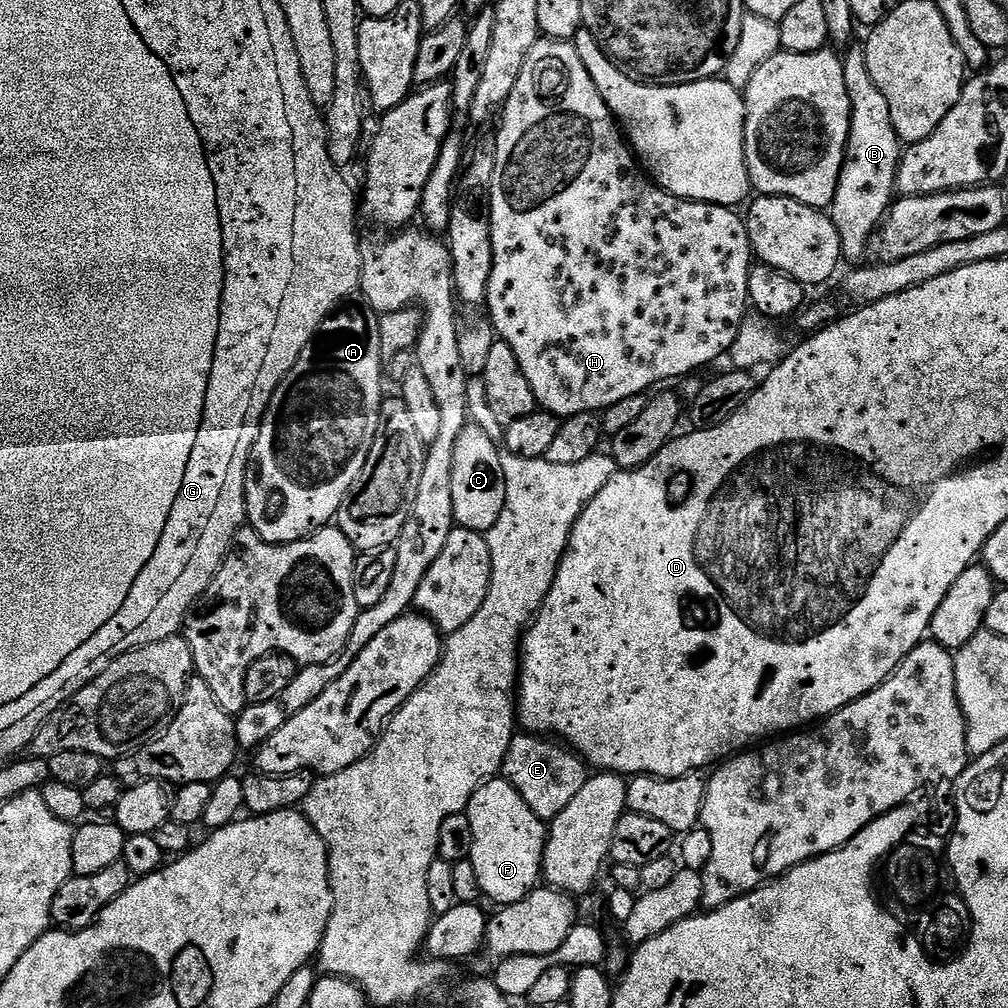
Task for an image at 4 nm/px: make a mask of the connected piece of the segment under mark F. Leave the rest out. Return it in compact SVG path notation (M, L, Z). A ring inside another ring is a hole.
M489 778L480 785L479 790L470 798L467 809L470 818L470 834L472 835L472 855L474 874L478 874L478 886L485 897L496 903L496 906L522 902L526 894L530 894L542 880L544 867L544 841L546 839L545 821L539 820L522 802L522 794L510 786L510 782L503 778Z

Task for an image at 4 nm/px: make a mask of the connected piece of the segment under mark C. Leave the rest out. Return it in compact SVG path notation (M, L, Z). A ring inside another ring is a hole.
M469 426L458 434L458 442L454 446L454 518L461 528L469 528L475 532L488 533L498 522L498 514L502 514L502 506L506 506L506 478L500 461L501 449L480 428Z

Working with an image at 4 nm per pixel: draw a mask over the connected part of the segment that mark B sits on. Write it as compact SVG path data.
M853 47L847 55L843 57L844 77L852 121L848 149L844 155L842 174L832 199L830 215L838 230L843 259L847 263L849 260L849 265L856 266L863 261L860 259L864 255L869 255L872 238L877 228L884 223L884 217L897 195L896 175L900 169L902 142L890 122L890 106L886 106L882 90L874 86L874 78L870 78L870 70L866 70L863 47Z

